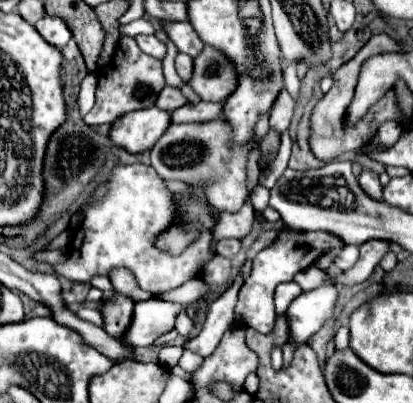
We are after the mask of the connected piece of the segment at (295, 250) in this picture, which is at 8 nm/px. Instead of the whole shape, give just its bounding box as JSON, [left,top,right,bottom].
[234,228,346,334]

